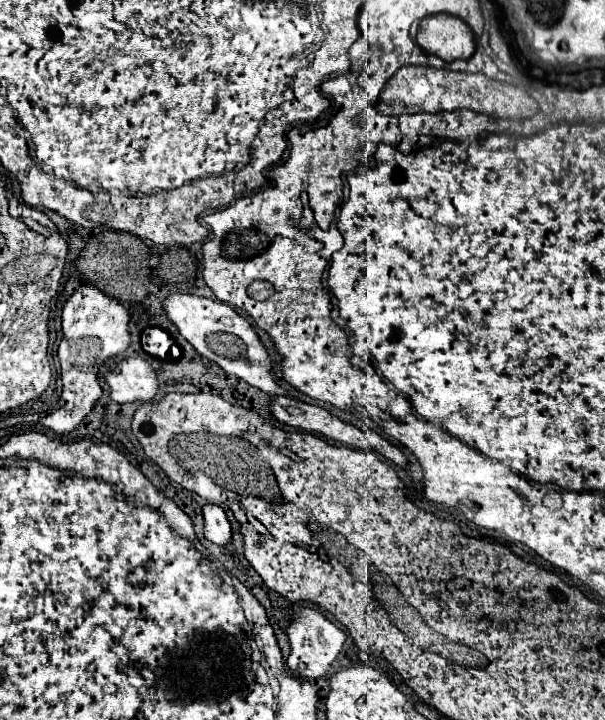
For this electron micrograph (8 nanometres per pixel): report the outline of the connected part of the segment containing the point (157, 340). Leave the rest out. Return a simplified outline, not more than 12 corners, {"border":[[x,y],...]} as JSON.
{"border":[[147,328],[142,349],[152,357],[177,361],[182,355],[167,331]]}

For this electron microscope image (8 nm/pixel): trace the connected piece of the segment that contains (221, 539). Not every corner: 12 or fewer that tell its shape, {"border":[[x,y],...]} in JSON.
{"border":[[202,505],[206,539],[226,545],[230,521],[220,505]]}

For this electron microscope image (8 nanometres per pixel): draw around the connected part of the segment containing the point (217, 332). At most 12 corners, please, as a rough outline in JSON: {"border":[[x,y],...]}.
{"border":[[176,291],[162,301],[202,357],[268,395],[256,331],[230,305]]}

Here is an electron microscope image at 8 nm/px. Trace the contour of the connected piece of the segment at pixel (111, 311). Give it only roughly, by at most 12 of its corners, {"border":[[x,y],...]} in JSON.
{"border":[[86,285],[64,303],[62,407],[72,431],[102,395],[98,367],[130,345],[128,311]]}

